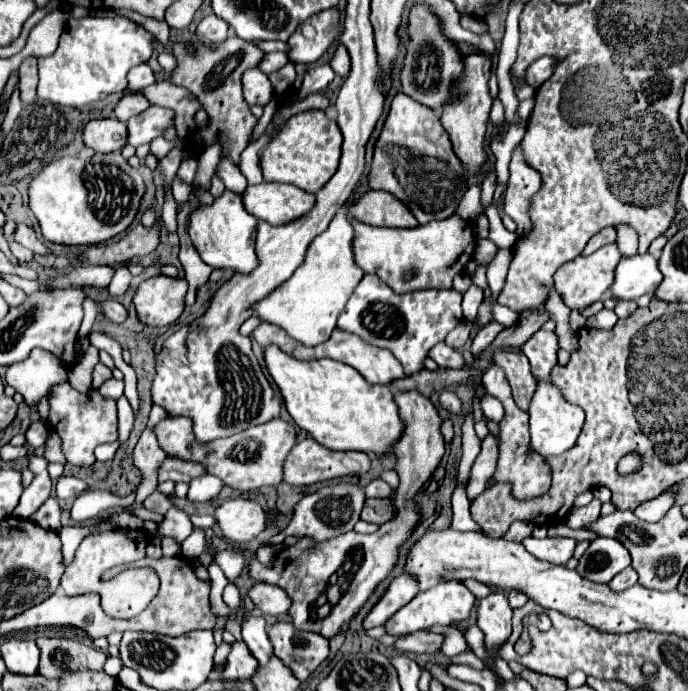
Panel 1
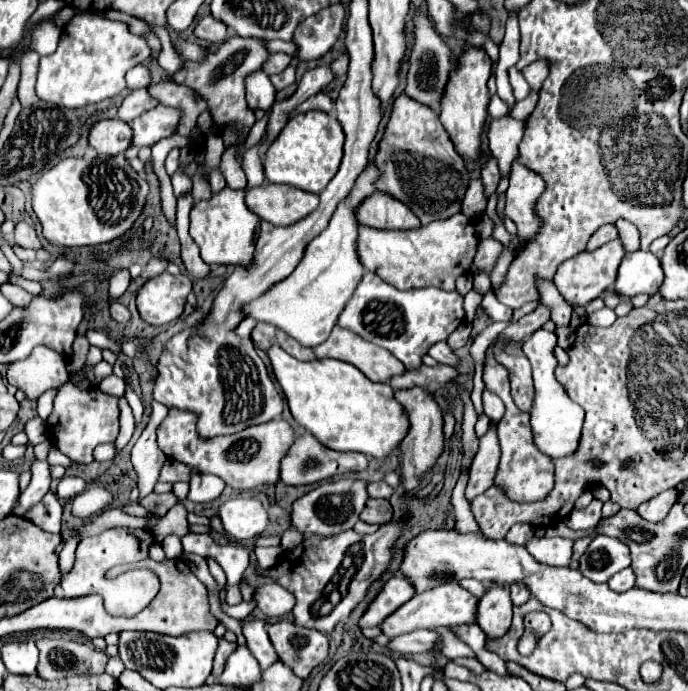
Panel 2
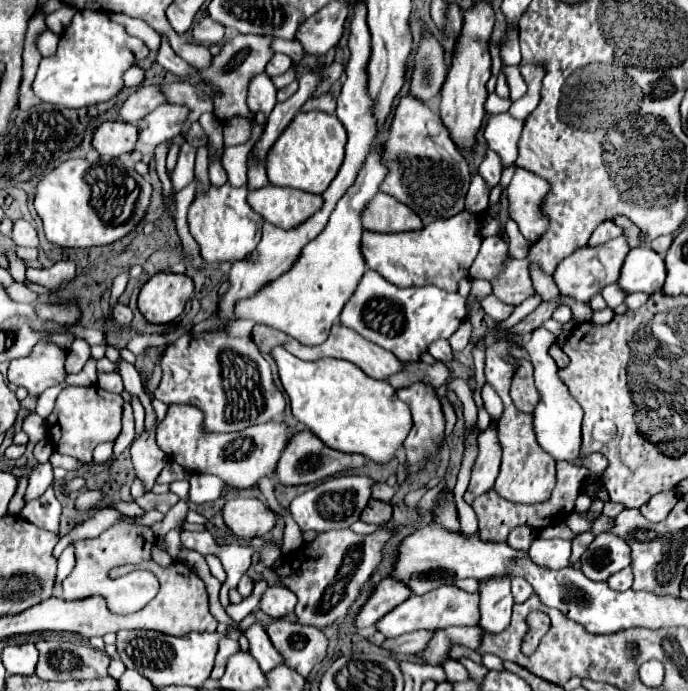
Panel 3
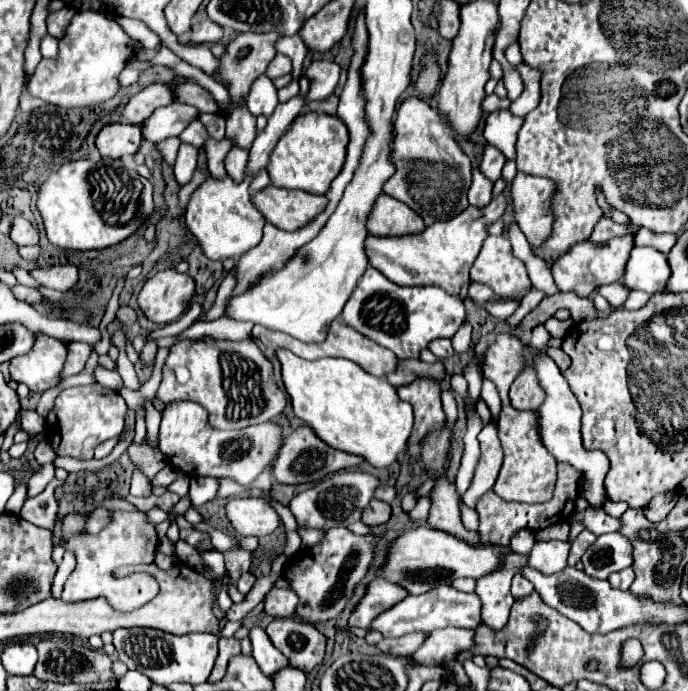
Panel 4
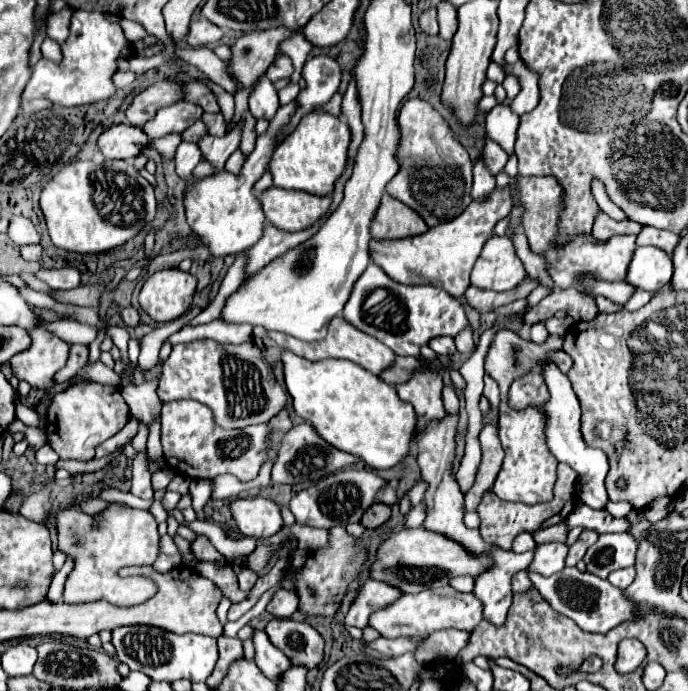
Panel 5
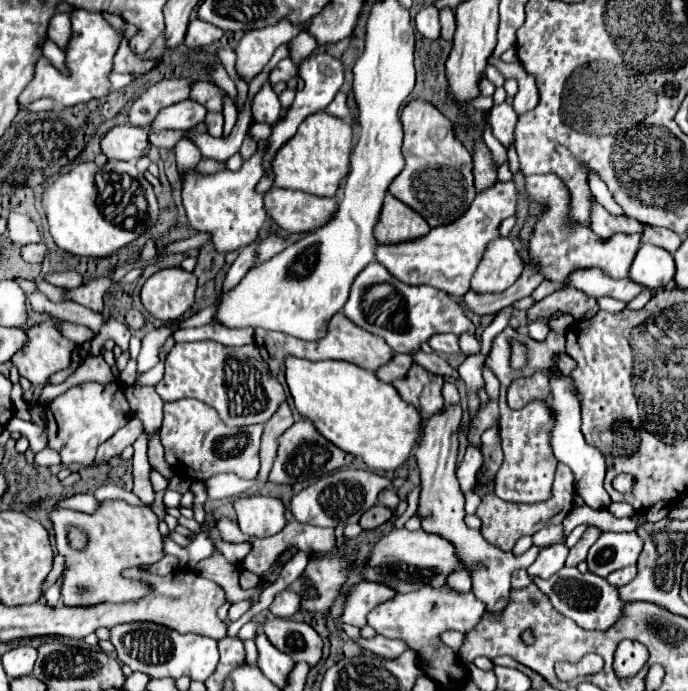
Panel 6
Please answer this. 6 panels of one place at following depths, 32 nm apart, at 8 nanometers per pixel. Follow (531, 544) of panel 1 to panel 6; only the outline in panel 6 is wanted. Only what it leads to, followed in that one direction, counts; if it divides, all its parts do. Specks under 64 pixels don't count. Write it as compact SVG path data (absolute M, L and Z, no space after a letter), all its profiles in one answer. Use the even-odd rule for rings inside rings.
M550 544L550 546L540 548L536 562L532 562L528 568L528 574L540 576L540 578L550 578L560 568L564 568L564 554L566 552L568 552L568 548L564 548L564 544Z

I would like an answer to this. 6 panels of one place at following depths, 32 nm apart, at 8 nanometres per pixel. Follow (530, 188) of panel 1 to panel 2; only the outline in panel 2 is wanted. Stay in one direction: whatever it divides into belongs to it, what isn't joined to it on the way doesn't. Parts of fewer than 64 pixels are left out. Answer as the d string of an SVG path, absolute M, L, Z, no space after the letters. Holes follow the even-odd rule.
M512 162L510 168L510 186L506 190L506 216L520 226L520 236L532 238L540 228L540 222L534 218L534 202L544 192L544 180L534 174L530 168L518 162Z

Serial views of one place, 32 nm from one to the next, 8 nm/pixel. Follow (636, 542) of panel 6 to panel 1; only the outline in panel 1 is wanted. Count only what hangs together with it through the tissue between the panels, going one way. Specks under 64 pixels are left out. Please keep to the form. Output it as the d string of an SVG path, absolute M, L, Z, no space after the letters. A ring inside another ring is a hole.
M596 538L578 560L576 572L586 580L608 584L626 566L630 566L630 554L618 540Z

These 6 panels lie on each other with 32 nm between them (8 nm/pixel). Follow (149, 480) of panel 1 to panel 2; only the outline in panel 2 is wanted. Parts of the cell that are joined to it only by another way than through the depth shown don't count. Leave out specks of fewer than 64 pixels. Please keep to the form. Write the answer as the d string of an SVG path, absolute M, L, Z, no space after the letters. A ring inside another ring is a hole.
M155 400L151 405L149 422L131 450L131 462L138 472L140 499L153 492L162 464L166 462L166 456L157 447L155 440L157 427L167 416L169 409Z

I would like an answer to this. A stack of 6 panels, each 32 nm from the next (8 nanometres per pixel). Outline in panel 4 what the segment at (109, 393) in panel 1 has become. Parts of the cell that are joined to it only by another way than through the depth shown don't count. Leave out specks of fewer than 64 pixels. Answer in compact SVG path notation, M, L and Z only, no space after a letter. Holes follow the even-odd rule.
M96 368L94 370L94 374L96 374L96 380L98 380L98 384L100 386L104 386L104 388L108 388L108 390L114 390L114 392L120 392L120 388L122 388L122 378L120 378L120 374L116 372L116 370L104 370L104 368Z

